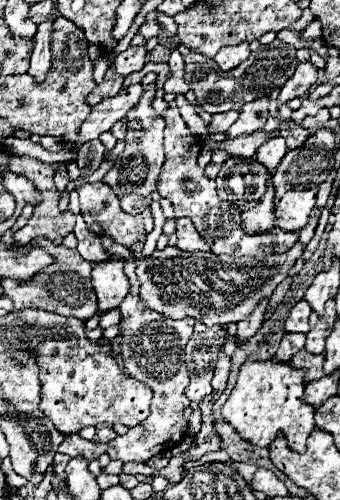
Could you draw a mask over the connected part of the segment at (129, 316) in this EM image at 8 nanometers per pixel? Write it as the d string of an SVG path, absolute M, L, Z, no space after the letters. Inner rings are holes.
M126 262L124 264L124 274L128 276L132 290L124 298L120 312L122 312L122 322L120 322L120 332L122 332L122 362L126 372L144 382L152 392L152 414L146 418L146 422L130 428L124 436L114 438L108 444L108 456L112 460L122 460L122 462L146 462L156 454L168 452L176 442L182 440L186 434L188 422L184 418L184 410L190 406L190 400L186 398L184 390L190 382L190 372L184 362L184 348L188 340L192 338L194 332L194 318L184 318L184 320L172 320L166 318L158 312L140 312L138 308L138 278L136 278L136 264Z

